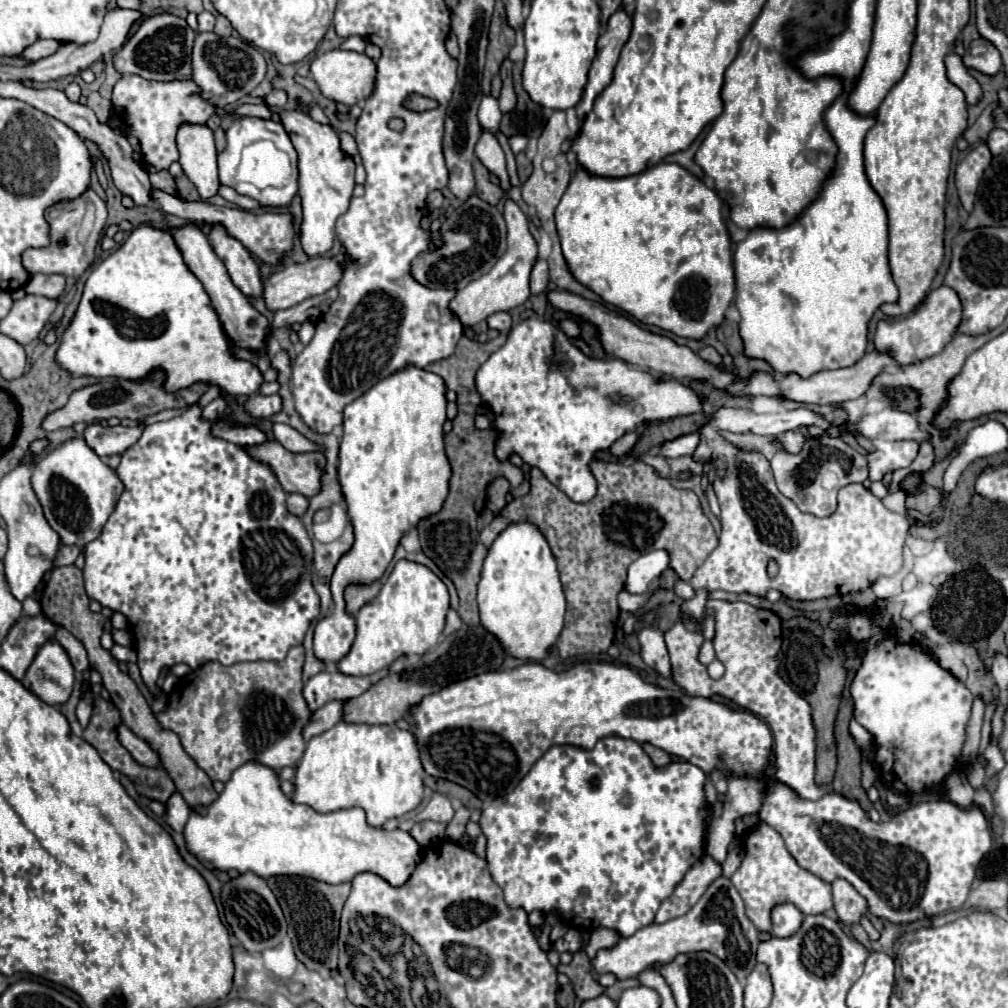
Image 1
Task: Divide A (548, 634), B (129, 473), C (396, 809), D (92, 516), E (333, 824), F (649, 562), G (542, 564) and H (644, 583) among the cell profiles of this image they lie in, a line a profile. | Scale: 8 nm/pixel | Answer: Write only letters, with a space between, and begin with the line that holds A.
A G
B
C
D
E
F H

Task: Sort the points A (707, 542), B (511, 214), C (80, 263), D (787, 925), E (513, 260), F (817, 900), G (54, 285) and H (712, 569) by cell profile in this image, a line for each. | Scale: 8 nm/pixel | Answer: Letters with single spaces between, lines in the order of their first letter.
A
B E
C
D
F
G
H

